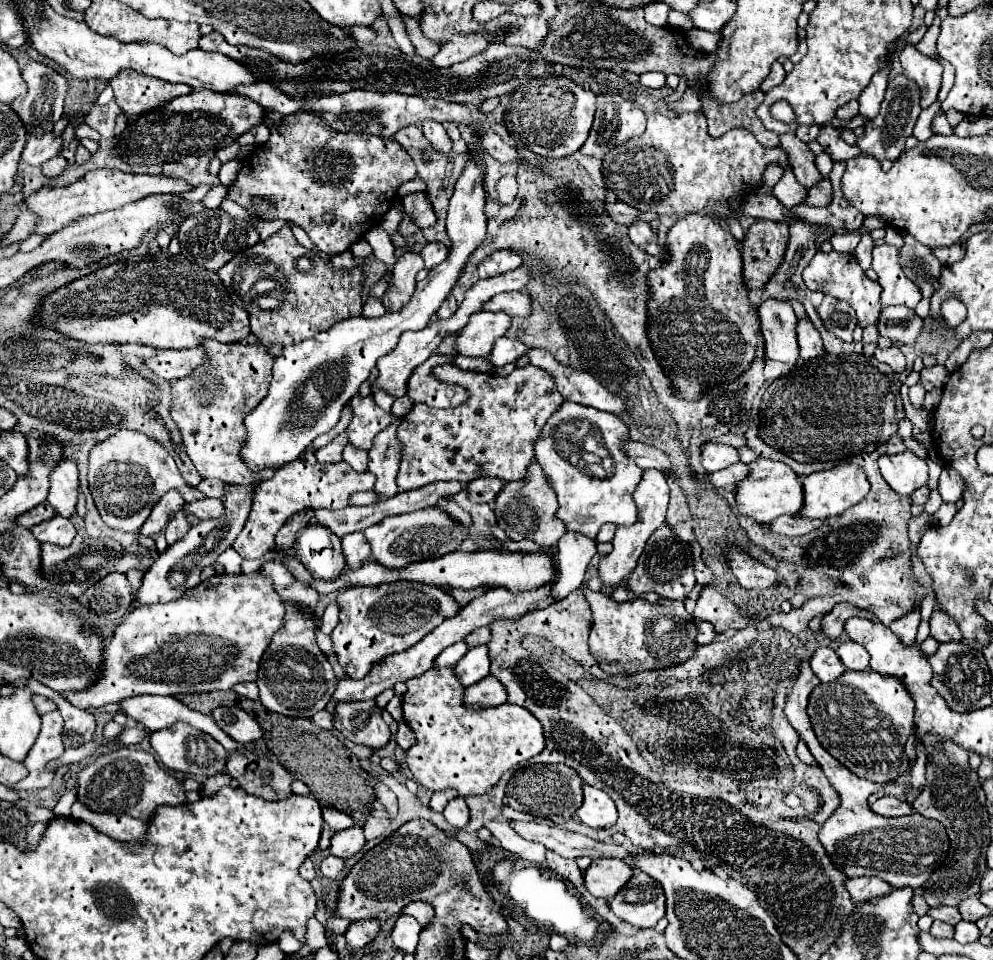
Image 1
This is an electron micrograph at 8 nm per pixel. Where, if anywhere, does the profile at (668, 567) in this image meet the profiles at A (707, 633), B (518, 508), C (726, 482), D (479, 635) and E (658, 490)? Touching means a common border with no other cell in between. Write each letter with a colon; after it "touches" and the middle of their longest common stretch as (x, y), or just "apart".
A: apart
B: apart
C: apart
D: apart
E: touches (644, 547)

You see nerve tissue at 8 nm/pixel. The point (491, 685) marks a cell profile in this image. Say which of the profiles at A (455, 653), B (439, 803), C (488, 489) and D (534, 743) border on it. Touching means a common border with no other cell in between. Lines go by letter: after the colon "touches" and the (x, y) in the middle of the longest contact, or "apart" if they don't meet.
A: apart
B: apart
C: apart
D: touches (479, 708)

